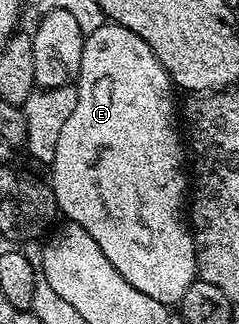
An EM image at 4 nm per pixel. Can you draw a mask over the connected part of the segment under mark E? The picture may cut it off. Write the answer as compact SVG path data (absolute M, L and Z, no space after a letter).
M106 23L86 36L75 86L77 104L59 134L51 164L54 204L68 222L83 226L95 238L107 261L139 293L147 293L147 297L155 297L155 301L166 305L180 304L183 293L187 293L198 274L197 247L186 214L177 211L177 219L173 219L173 207L177 207L173 203L177 191L173 187L181 187L187 195L189 179L185 177L187 159L183 157L185 145L176 123L172 79L138 34L125 26Z

